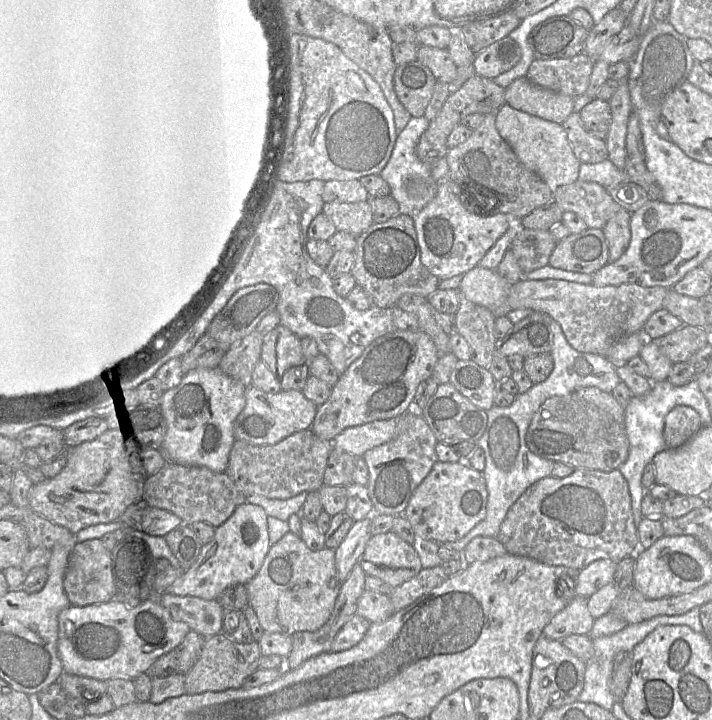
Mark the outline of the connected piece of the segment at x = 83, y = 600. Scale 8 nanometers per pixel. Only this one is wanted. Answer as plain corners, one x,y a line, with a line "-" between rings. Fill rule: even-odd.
94,538
75,544
68,558
63,584
71,606
87,606
113,599
116,587
111,567
111,553
100,539

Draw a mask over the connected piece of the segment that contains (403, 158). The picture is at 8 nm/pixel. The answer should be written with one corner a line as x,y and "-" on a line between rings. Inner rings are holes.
425,116
412,117
404,130
398,134
391,157
380,173
390,187
390,196
398,202
400,213
416,215
436,196
438,191
439,182
432,176
432,164
423,162
416,153
418,141
429,124
430,121

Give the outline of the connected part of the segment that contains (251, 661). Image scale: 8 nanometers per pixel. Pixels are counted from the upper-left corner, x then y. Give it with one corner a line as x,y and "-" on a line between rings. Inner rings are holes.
221,633
208,637
199,658
185,675
186,694
196,695
208,691
221,692
239,689
244,680
259,669
261,658
262,654
258,642
239,643

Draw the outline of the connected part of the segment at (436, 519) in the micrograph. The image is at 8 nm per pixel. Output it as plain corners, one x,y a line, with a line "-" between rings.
465,461
434,463
429,474
417,486
404,511
415,534
438,544
464,537
486,515
488,491
483,473

